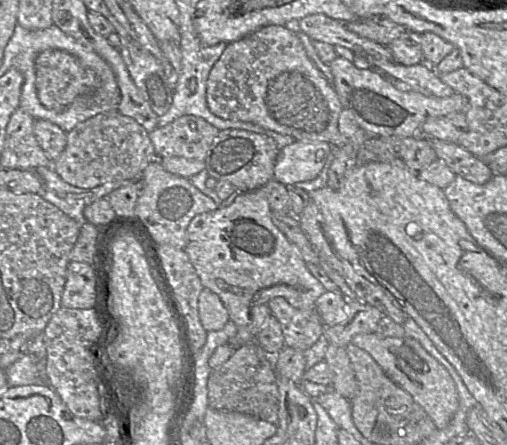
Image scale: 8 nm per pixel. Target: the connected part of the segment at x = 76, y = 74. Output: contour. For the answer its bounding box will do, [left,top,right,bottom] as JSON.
[35,49,100,110]

